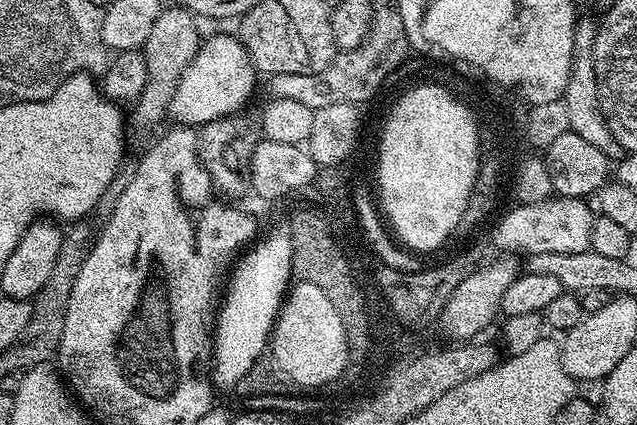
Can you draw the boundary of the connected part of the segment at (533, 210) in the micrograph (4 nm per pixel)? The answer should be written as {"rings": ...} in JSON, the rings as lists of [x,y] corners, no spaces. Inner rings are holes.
{"rings":[[[551,197],[539,203],[518,203],[494,227],[492,243],[498,246],[502,253],[518,253],[523,251],[523,256],[529,257],[536,253],[584,253],[590,250],[592,241],[592,225],[595,212],[590,212],[589,202],[586,199],[564,199]]]}

